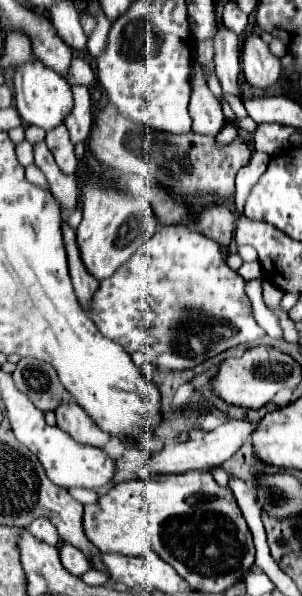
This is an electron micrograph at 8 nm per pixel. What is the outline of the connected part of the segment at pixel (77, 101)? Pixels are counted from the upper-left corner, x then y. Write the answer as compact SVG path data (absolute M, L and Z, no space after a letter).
M74 85L74 113L66 119L66 129L70 133L70 141L86 143L88 127L92 127L92 113L90 113L90 93L84 85Z

